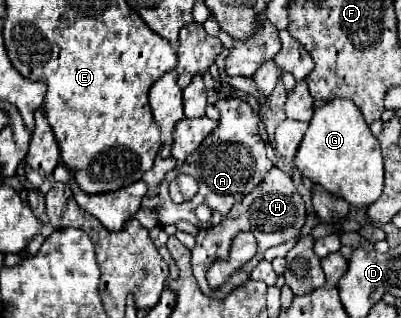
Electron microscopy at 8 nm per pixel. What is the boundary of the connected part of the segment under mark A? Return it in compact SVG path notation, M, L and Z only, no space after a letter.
M236 97L220 99L216 103L216 107L220 109L220 123L218 123L216 131L212 131L202 141L200 149L196 153L192 153L192 157L188 157L188 161L182 167L178 167L166 175L166 181L172 181L178 173L192 175L198 181L200 191L196 193L194 199L178 203L178 205L174 201L170 201L168 193L164 193L160 197L160 205L156 207L160 225L170 225L170 223L178 223L180 219L186 219L186 221L194 223L196 227L202 227L202 223L194 215L194 209L202 203L206 203L212 209L212 217L208 221L208 225L218 225L222 221L222 217L232 209L232 205L236 201L240 201L240 197L244 197L244 193L250 193L256 185L260 185L264 175L272 169L272 161L266 157L266 145L258 137L260 121L254 115L252 107L246 101L236 99Z

